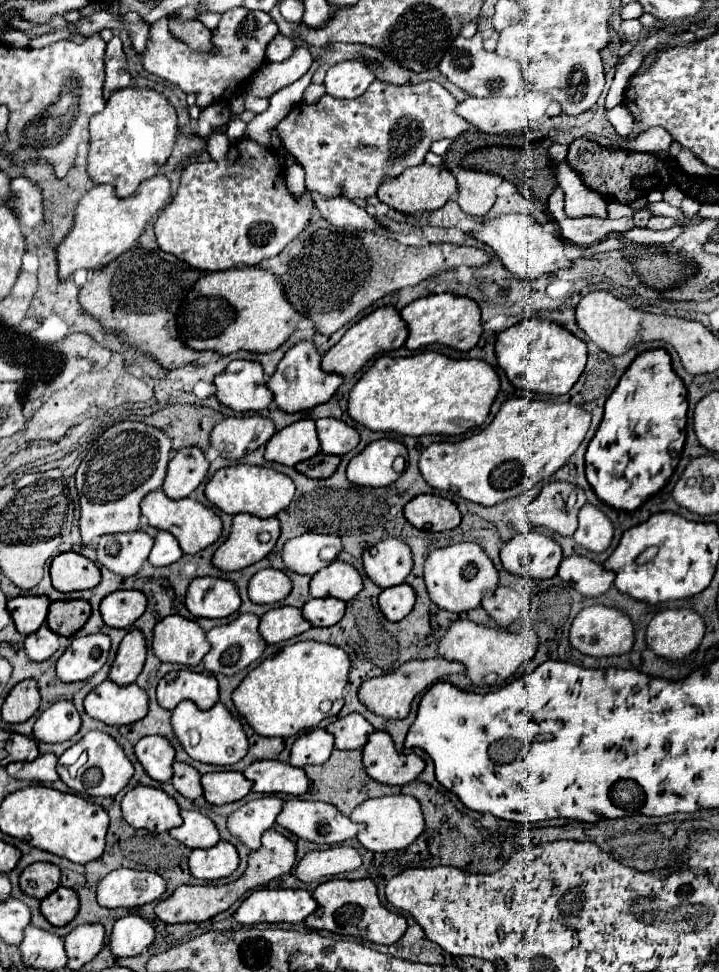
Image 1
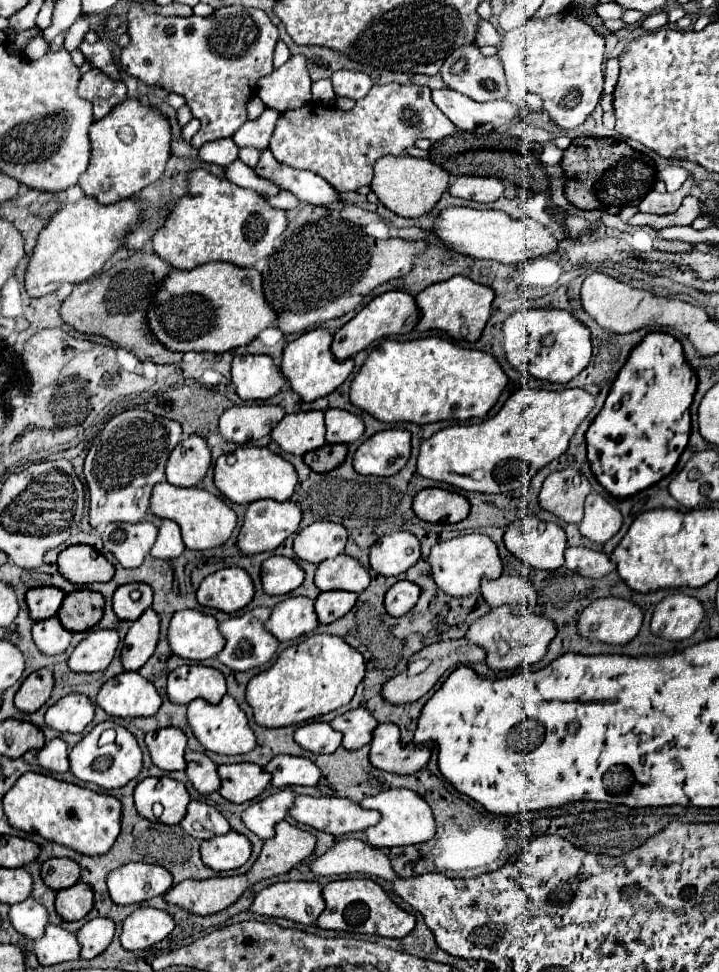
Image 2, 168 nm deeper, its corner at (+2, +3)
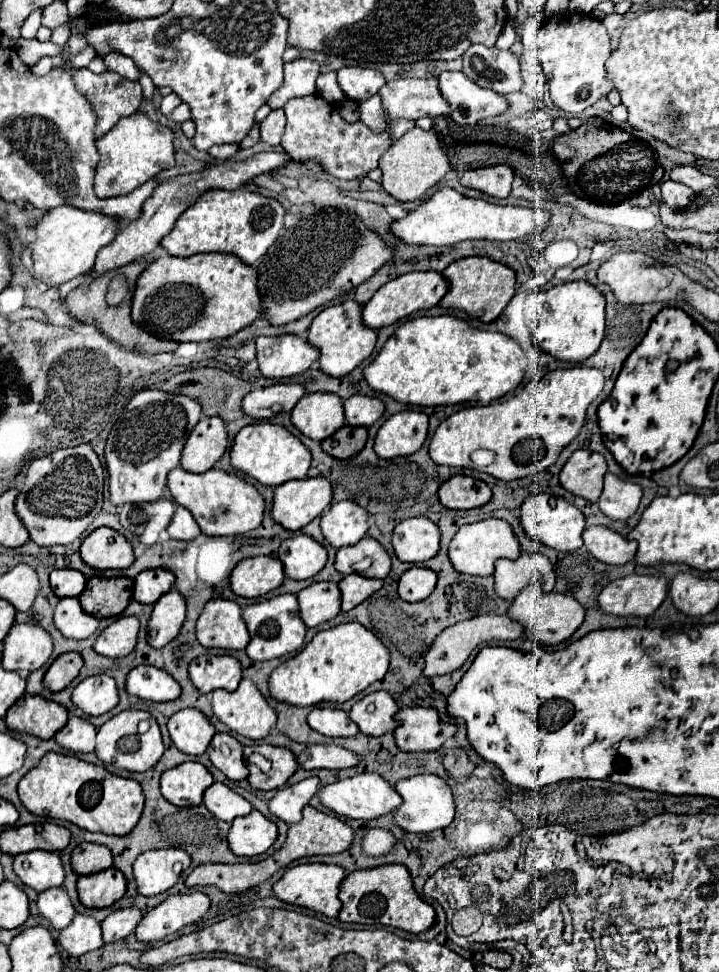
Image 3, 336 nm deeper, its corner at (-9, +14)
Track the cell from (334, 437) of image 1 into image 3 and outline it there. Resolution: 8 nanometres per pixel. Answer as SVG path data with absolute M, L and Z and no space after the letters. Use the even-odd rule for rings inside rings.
M355 394L345 400L345 418L349 426L365 426L375 424L385 412L385 404L379 398Z

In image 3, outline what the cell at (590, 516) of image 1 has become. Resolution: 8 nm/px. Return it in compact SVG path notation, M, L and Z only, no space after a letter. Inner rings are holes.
M607 472L605 488L599 498L599 508L611 520L625 520L635 514L641 496L643 496L643 490L639 484L621 480L619 476Z

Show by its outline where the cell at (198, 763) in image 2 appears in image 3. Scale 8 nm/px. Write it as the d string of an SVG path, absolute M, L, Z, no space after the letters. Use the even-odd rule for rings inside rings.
M215 734L209 744L211 762L231 780L245 780L249 770L243 758L243 746L231 734Z

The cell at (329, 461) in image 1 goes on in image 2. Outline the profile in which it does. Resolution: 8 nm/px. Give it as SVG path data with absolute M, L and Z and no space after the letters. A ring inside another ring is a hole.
M322 445L320 449L308 451L304 455L304 463L316 473L328 473L336 469L346 457L346 445Z

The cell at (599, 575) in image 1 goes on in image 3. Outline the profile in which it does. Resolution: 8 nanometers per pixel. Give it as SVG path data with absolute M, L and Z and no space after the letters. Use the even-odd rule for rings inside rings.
M591 526L583 532L585 548L605 564L627 564L637 552L637 542L627 540L615 530L605 526Z

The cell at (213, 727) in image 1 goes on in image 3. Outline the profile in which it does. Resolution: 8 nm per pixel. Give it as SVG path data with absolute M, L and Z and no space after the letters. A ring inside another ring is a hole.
M247 678L241 680L235 692L215 690L211 704L215 716L227 724L229 730L245 738L265 738L277 722L277 712L269 706L259 688Z

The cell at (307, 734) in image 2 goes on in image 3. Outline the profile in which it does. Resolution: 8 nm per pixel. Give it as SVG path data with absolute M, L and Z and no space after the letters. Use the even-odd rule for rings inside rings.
M313 708L309 712L309 726L323 736L355 736L359 730L347 712L337 708Z

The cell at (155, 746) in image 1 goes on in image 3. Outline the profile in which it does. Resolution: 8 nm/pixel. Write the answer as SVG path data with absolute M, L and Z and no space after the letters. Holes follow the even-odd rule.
M179 710L169 718L167 728L175 746L193 756L203 754L215 736L215 726L201 710Z

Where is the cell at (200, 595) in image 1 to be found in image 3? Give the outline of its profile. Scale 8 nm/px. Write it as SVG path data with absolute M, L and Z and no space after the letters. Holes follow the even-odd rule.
M253 556L241 560L231 574L231 588L239 596L257 598L263 596L285 580L283 562L273 556Z

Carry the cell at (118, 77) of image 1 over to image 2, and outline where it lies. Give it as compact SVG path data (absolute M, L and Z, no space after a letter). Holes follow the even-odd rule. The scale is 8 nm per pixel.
M92 69L92 71L82 75L78 93L80 93L80 97L92 101L92 105L94 105L94 119L100 119L114 105L124 101L124 97L126 97L126 85L122 81L110 79L100 69Z

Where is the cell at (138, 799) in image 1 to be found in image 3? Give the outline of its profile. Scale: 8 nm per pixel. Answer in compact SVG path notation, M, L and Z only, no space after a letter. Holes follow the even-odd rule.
M183 762L171 770L165 770L161 776L161 794L175 806L197 806L203 802L205 790L213 784L211 772L199 762Z

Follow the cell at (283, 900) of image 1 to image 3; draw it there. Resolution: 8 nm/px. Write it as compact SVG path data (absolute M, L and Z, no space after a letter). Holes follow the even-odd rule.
M301 864L295 868L289 868L279 882L275 882L273 890L275 896L287 904L295 904L295 906L305 906L311 908L319 914L325 914L329 918L335 918L341 910L341 900L339 900L339 886L345 880L347 870L335 866L335 864Z

